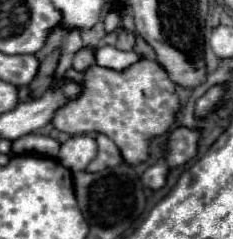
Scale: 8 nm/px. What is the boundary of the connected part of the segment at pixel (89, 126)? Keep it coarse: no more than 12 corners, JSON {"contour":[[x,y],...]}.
{"contour":[[157,62],[85,72],[53,126],[107,134],[127,164],[147,158],[179,108]]}

